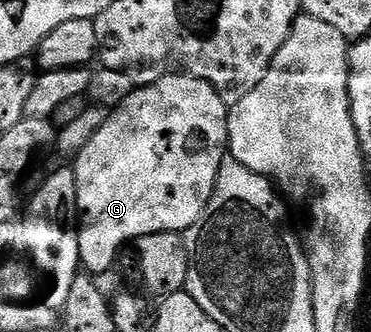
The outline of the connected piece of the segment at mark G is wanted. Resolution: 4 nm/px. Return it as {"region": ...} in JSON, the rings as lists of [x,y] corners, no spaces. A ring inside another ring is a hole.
{"region":[[[168,75],[154,83],[138,86],[131,93],[131,97],[127,97],[127,101],[123,101],[119,106],[109,111],[107,121],[103,121],[103,129],[99,129],[99,133],[95,133],[95,137],[91,137],[91,142],[83,148],[83,153],[77,155],[71,167],[75,173],[75,185],[77,186],[79,253],[81,254],[82,268],[88,274],[95,277],[104,271],[114,270],[116,263],[113,262],[116,261],[117,254],[120,253],[124,243],[132,244],[151,233],[163,233],[164,231],[184,233],[199,222],[213,196],[215,177],[219,177],[219,165],[223,165],[229,151],[228,117],[230,108],[230,104],[225,103],[221,94],[207,81],[196,79],[190,75]]]}

